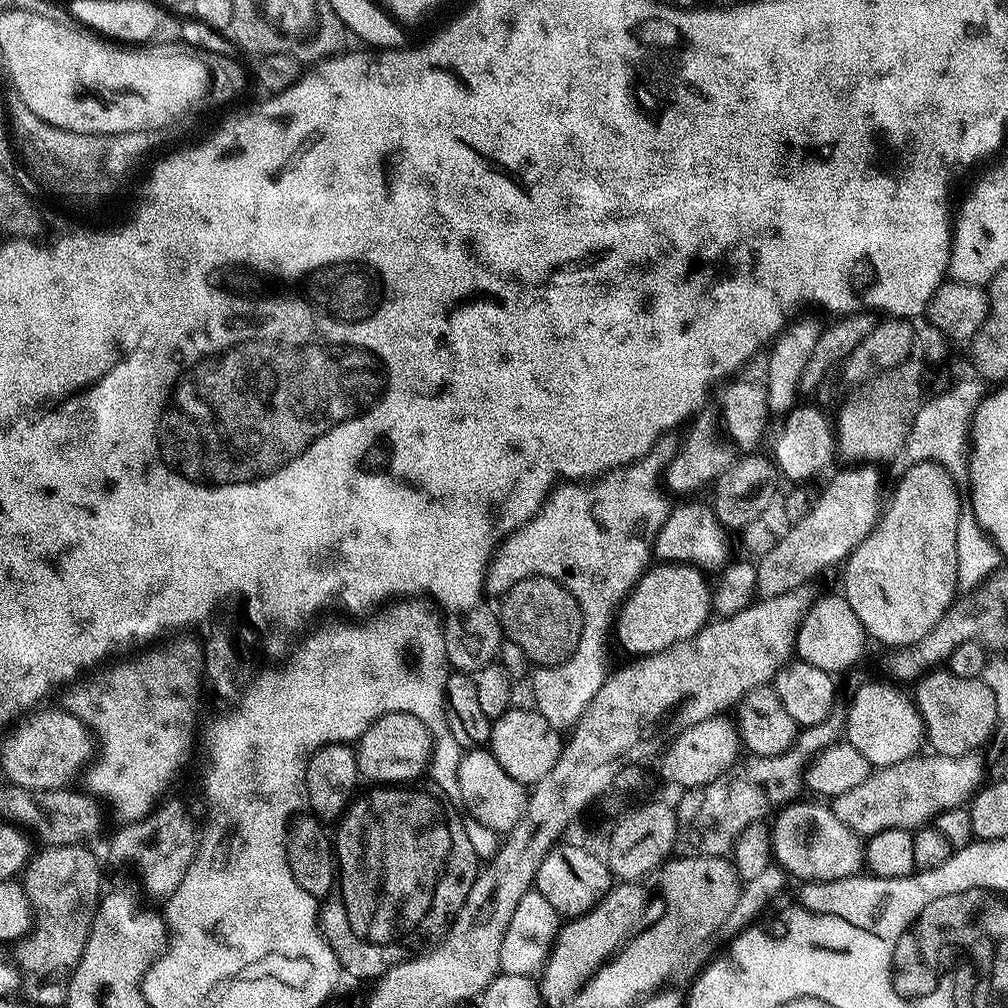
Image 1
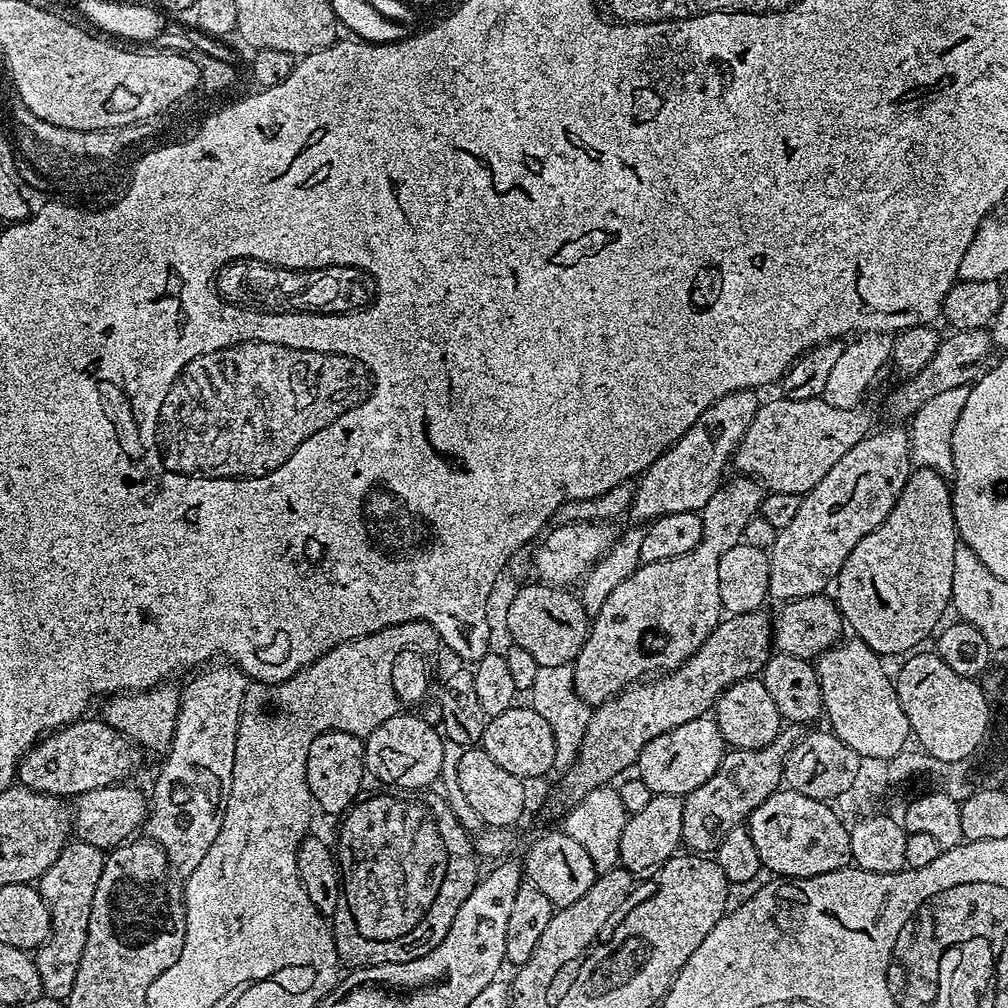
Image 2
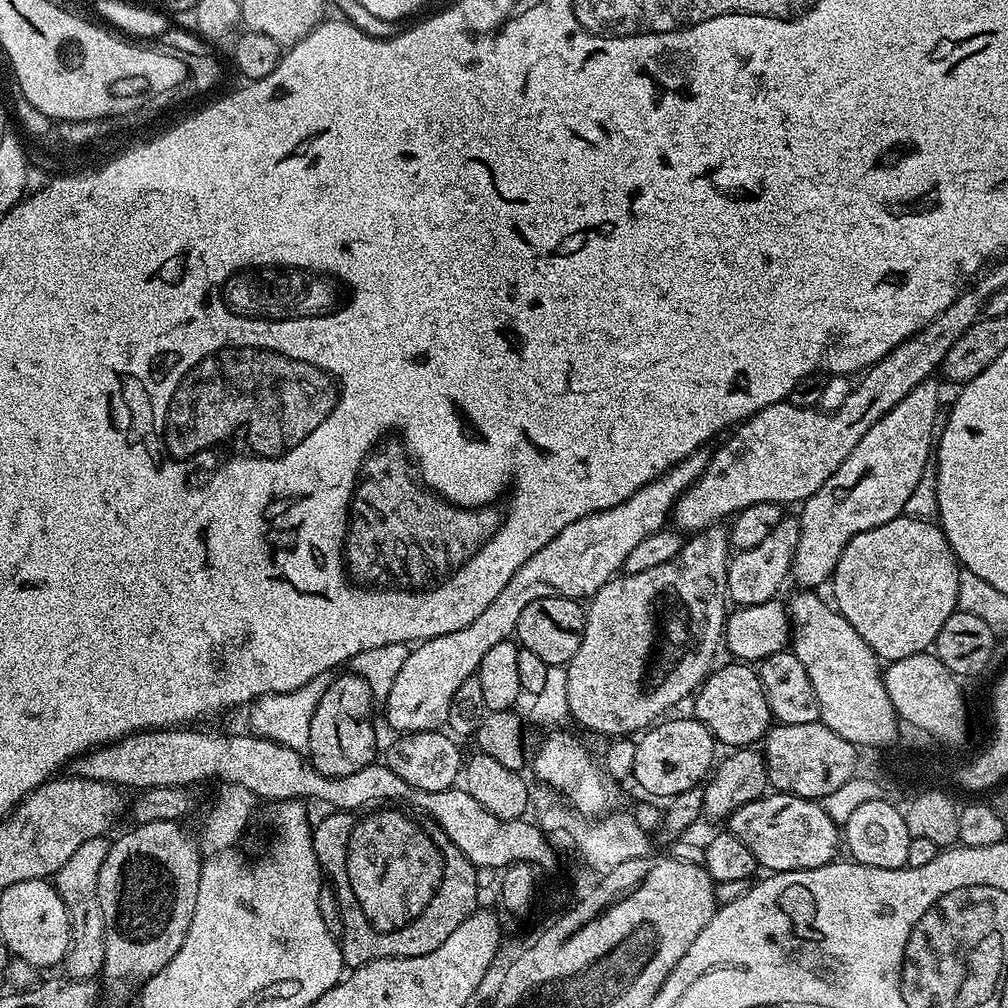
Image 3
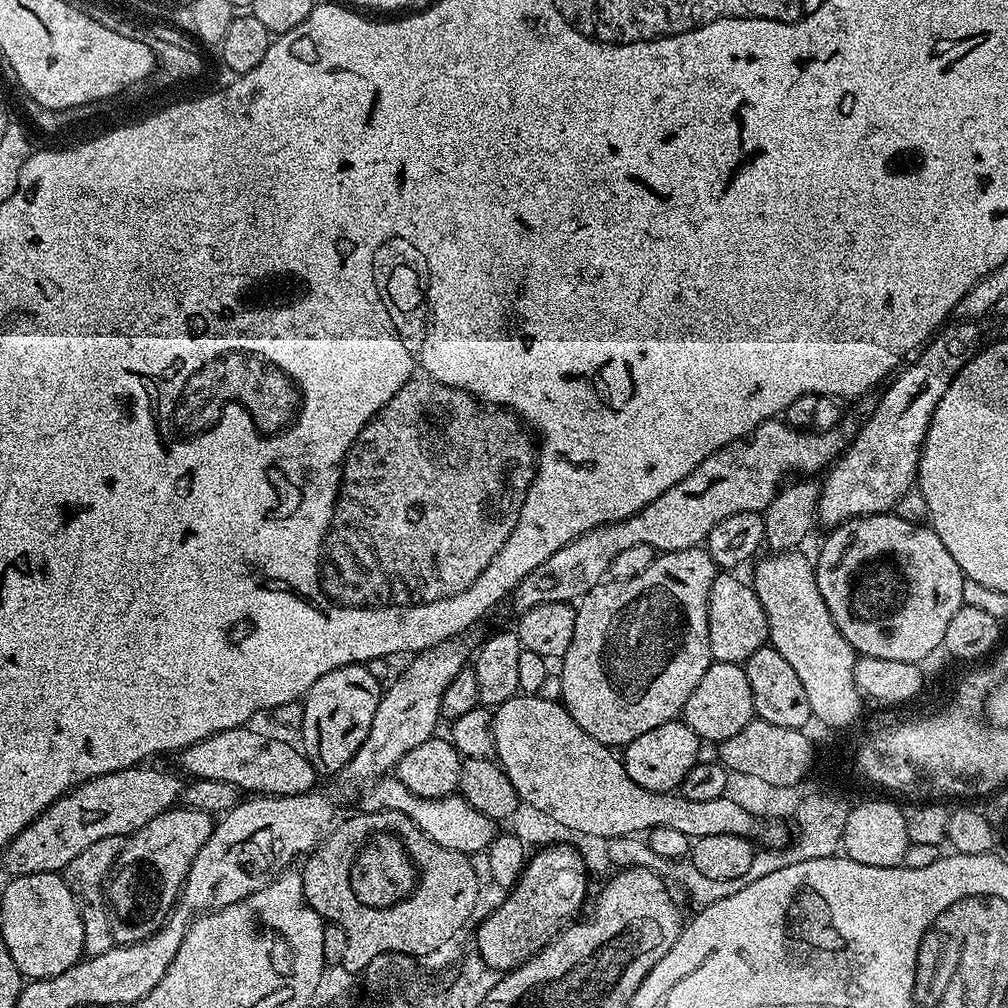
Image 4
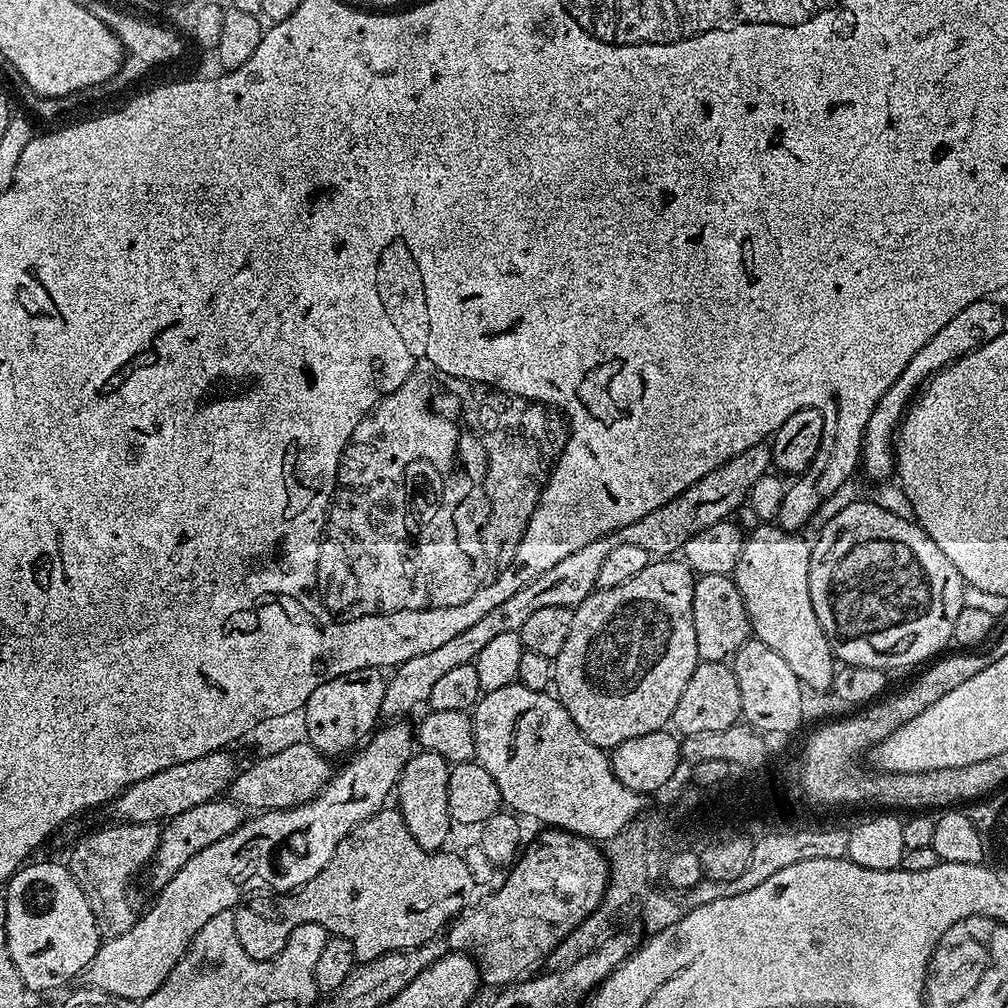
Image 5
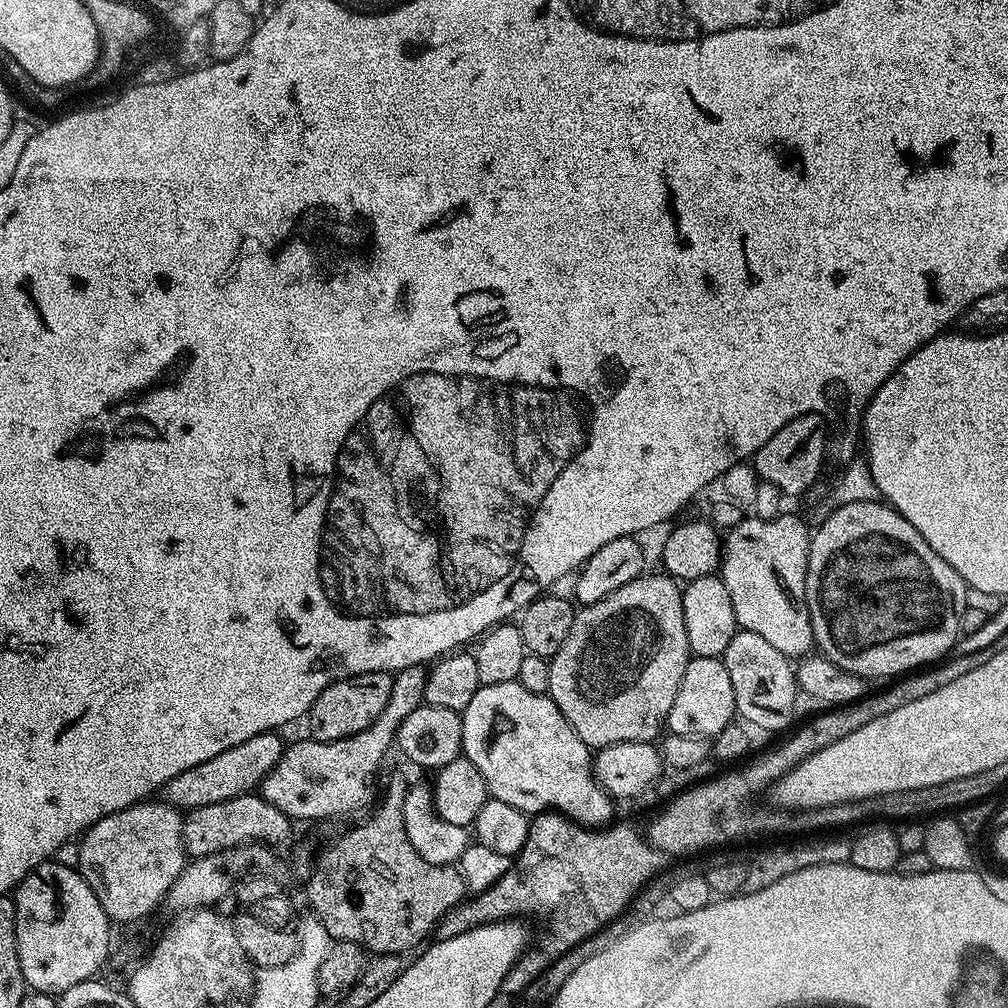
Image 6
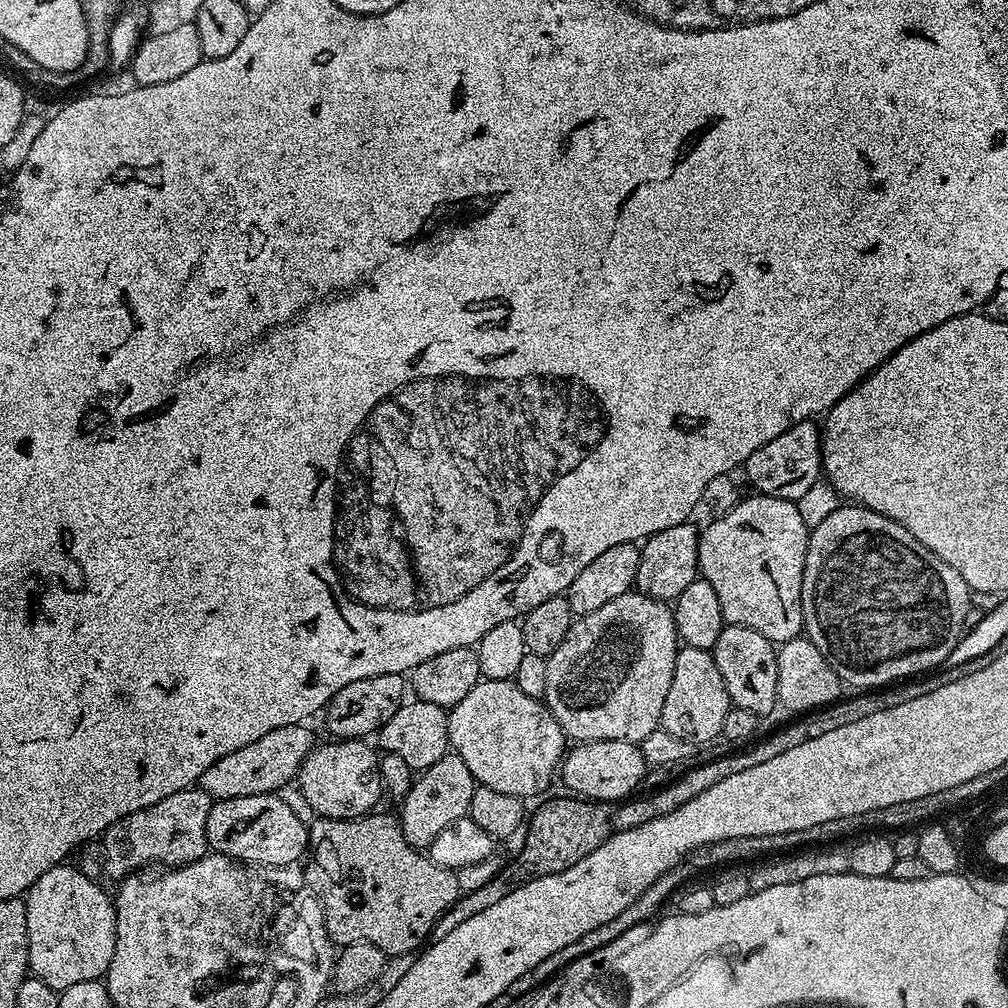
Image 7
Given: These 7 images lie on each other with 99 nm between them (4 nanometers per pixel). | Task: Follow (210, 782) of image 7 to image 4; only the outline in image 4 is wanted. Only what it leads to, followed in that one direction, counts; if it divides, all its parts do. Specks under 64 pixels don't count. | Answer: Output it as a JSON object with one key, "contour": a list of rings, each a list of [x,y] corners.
{"contour":[[[137,766],[105,776],[93,776],[91,780],[58,797],[2,850],[7,875],[63,873],[68,864],[74,862],[82,850],[86,850],[86,846],[94,846],[94,842],[102,838],[130,837],[142,830],[146,822],[154,822],[158,814],[177,807],[185,781],[175,771],[163,772],[160,768],[148,767],[152,766]]]}

